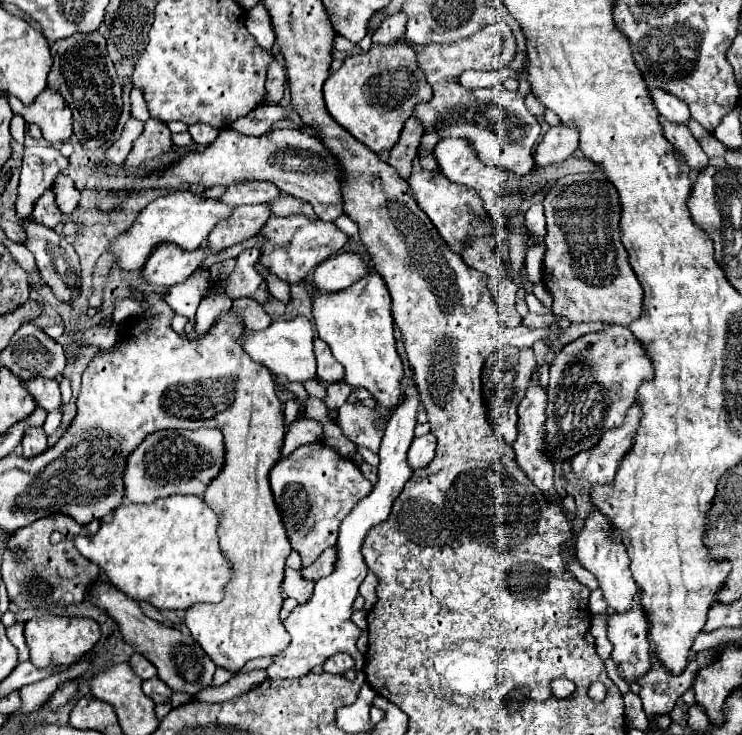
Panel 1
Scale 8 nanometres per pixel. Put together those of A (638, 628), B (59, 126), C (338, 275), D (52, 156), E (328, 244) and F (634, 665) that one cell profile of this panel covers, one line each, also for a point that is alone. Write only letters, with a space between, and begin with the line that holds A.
A F
B
C
D
E

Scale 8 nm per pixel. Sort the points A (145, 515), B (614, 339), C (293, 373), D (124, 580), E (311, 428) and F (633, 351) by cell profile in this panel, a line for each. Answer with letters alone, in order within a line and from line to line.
A D
B F
C
E

